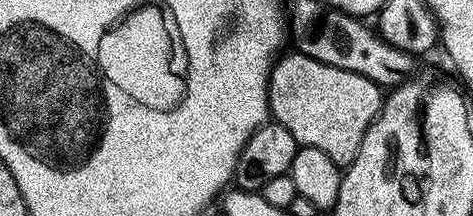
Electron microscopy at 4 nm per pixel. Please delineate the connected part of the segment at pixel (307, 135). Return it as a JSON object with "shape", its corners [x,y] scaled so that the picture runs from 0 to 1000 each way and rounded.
{"shape":[[[626,227],[613,241],[579,287],[569,347],[571,537],[634,676],[691,708],[717,778],[738,773],[751,745],[751,708],[759,708],[776,597],[805,519],[808,407],[759,338],[662,278]]]}

